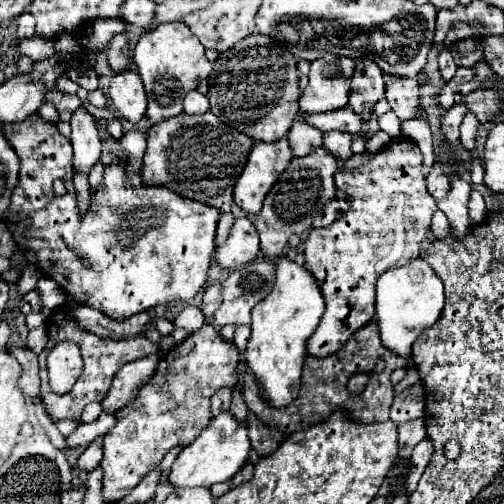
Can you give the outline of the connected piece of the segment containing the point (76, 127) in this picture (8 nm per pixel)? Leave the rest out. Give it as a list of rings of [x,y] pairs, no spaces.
[[[79,107],[71,119],[71,145],[73,145],[73,163],[75,171],[89,173],[101,155],[101,137],[97,129],[97,119],[85,109]]]

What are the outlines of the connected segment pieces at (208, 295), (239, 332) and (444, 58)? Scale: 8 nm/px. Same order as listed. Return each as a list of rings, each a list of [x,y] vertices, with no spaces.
[[[215,283],[211,287],[207,287],[203,291],[203,305],[201,305],[201,311],[207,319],[211,319],[211,315],[215,313],[215,309],[219,307],[219,297],[221,297],[221,285]]]
[[[249,325],[236,326],[233,340],[240,353],[245,351],[250,333],[251,328]]]
[[[443,49],[438,57],[438,66],[441,75],[445,81],[449,81],[456,73],[458,69],[454,63],[451,52],[448,49]]]

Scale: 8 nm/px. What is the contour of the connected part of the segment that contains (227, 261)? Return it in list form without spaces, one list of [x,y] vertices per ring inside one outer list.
[[[237,213],[227,241],[215,249],[213,263],[217,263],[223,269],[231,269],[253,261],[257,253],[259,253],[257,229],[253,227],[253,223],[247,219],[245,213]]]

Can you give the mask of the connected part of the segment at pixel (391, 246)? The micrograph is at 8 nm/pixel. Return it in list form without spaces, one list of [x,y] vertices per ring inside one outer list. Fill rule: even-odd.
[[[401,139],[389,143],[359,169],[339,169],[335,175],[337,189],[351,195],[351,209],[333,225],[311,229],[303,243],[305,267],[315,277],[327,305],[319,329],[307,343],[311,357],[337,353],[357,329],[375,317],[375,283],[379,275],[419,257],[431,217],[437,211],[437,201],[425,187],[421,165],[423,155],[417,143]]]

